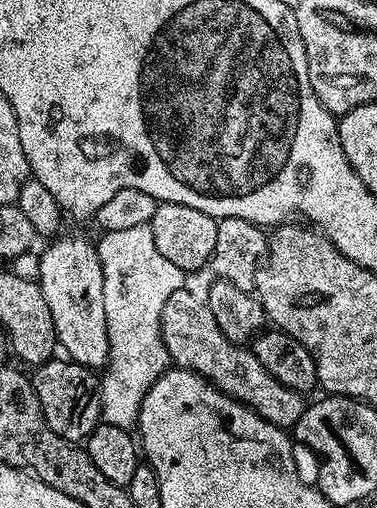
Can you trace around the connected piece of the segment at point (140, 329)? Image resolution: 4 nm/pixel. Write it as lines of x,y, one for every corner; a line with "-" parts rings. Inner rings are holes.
148,224
134,226
127,230
106,232
96,241
97,253
103,266
103,314
107,318
107,338
109,339
109,358
107,367
100,377
101,420
111,426
132,429
141,413
141,403
147,390
170,367
171,361
165,343
161,338
161,315
167,298
173,292
186,287
187,273
175,262
163,258
155,247
155,234
151,234

